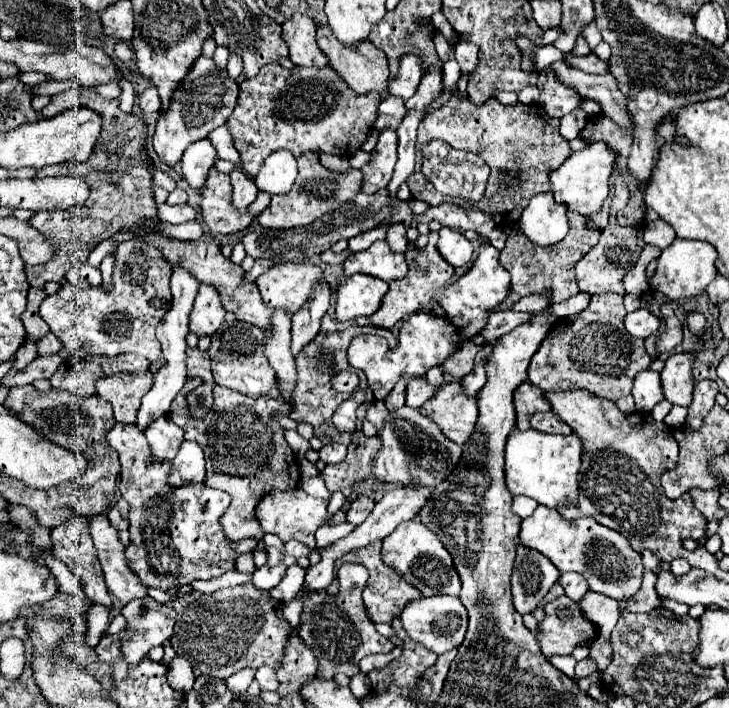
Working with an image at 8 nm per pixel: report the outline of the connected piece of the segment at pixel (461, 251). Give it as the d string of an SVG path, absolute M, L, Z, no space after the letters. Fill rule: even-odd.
M442 227L438 239L438 251L454 267L468 267L474 261L474 245L462 233Z

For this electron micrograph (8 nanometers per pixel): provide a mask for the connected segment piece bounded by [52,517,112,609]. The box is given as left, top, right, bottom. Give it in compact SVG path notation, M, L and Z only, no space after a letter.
M74 517L74 519L58 525L56 529L52 529L52 543L54 543L52 553L58 561L66 563L70 567L70 571L82 581L82 587L84 587L84 591L92 603L100 603L100 605L112 609L112 595L106 589L102 567L98 563L96 549L94 549L92 535L90 535L88 527L90 527L90 517Z

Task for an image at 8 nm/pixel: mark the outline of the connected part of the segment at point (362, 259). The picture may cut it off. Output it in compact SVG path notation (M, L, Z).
M384 239L372 243L366 251L352 253L344 261L344 273L354 275L354 273L364 273L378 277L382 281L392 281L392 279L402 279L408 273L408 265L404 261L402 253L394 253Z

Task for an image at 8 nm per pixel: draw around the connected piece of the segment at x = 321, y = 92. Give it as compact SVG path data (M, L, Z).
M272 63L264 65L254 79L246 79L240 85L238 105L228 117L228 125L246 173L256 177L264 159L282 147L296 157L306 151L350 157L366 141L376 121L378 105L380 95L354 93L332 67L288 71Z

